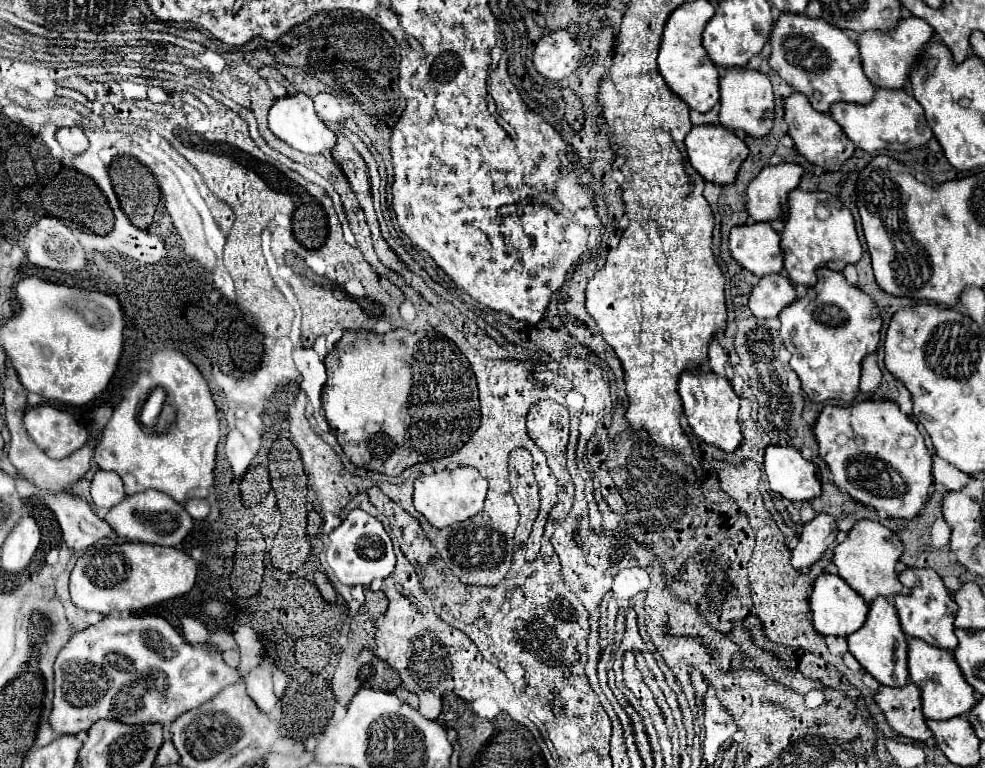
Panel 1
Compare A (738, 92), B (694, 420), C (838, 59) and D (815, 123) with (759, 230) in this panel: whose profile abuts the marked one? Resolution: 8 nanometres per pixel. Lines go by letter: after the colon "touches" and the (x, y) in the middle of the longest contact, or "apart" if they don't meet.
A: apart
B: apart
C: apart
D: apart

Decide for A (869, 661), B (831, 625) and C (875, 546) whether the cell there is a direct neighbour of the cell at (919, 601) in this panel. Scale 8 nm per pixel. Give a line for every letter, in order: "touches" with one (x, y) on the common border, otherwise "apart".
A: touches (898, 618)
B: apart
C: touches (899, 580)

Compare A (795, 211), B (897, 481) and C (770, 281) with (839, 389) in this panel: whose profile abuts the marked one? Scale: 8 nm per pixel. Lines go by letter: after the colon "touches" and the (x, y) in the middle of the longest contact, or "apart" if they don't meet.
A: touches (823, 267)
B: touches (840, 402)
C: touches (785, 306)

